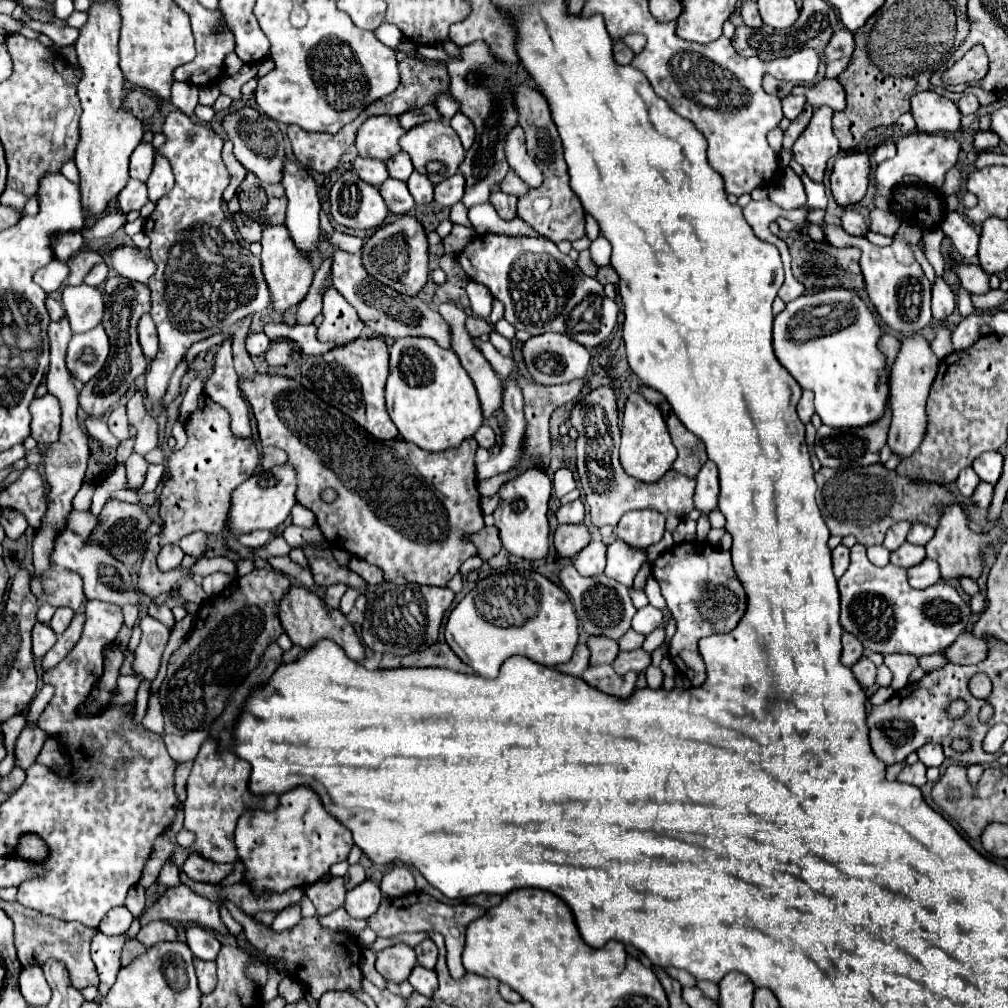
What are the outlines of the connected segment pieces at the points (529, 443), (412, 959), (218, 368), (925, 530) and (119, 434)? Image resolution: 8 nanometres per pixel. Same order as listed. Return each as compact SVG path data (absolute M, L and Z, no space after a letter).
M520 372L516 382L524 396L524 414L526 414L526 454L530 458L550 454L550 432L548 432L548 418L554 408L574 402L582 398L582 388L586 380L572 380L558 386L542 386L536 382L528 382Z
M394 944L376 954L376 970L388 982L404 982L416 966L416 952L406 944Z
M224 338L216 352L214 372L204 384L206 396L210 396L216 404L222 404L232 416L232 432L236 436L250 436L250 420L248 408L238 388L238 374L232 366L232 338Z
M914 524L910 528L910 534L908 534L908 542L910 544L926 544L930 542L934 536L934 528L930 526L924 526L924 524Z
M118 404L110 412L108 428L118 440L128 440L130 438L130 424L128 424L128 416L126 416L126 406L124 404Z

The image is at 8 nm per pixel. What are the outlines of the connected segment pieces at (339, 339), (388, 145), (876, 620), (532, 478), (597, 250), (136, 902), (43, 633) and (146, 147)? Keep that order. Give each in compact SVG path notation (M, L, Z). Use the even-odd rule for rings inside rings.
M328 286L324 292L322 312L324 312L324 322L318 328L320 342L332 342L334 346L344 346L362 336L364 330L362 320L334 286Z
M372 116L360 126L356 134L358 154L364 158L376 158L376 160L386 162L388 158L400 152L398 138L404 132L406 130L400 126L398 118Z
M856 544L850 548L850 566L844 572L844 576L838 580L838 590L840 590L840 624L846 632L854 634L866 650L880 652L882 656L886 654L912 654L916 658L926 656L926 654L936 654L944 652L952 642L966 632L970 624L970 608L968 604L960 598L956 588L952 588L946 582L936 582L934 586L926 590L916 590L908 584L906 580L906 570L888 564L886 568L878 568L870 564L866 558L866 548L862 544Z
M524 470L520 476L504 482L498 490L500 504L494 510L494 524L500 530L502 546L520 558L538 560L548 554L548 500L552 494L552 480L538 470Z
M598 236L592 246L590 246L590 254L592 254L592 260L598 264L598 266L606 266L610 264L610 254L612 254L612 246L610 242L604 238L604 236Z
M134 886L130 892L128 892L128 898L126 898L126 904L124 904L132 916L138 916L144 912L146 908L146 894L144 894L144 888L142 886Z
M36 624L32 630L32 654L34 658L42 658L56 644L56 634L46 624Z
M140 142L130 158L130 178L146 182L154 166L154 146Z

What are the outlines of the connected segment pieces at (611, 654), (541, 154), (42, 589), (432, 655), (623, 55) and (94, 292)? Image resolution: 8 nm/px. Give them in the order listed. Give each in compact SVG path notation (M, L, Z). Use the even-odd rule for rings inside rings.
M588 638L588 648L590 648L590 666L600 666L600 664L612 664L616 654L618 654L618 642L610 638Z
M518 86L514 88L514 104L520 114L520 126L526 132L526 146L528 152L536 158L538 164L542 164L544 172L544 182L540 188L532 188L526 196L520 198L518 202L518 216L526 220L538 234L552 242L562 242L562 240L578 240L586 236L584 230L584 208L580 204L580 198L572 192L570 188L570 176L568 176L568 166L564 160L564 150L562 142L556 130L556 124L550 114L550 106L546 98L540 94L538 88L534 86Z
M50 568L42 576L32 578L32 592L38 602L48 602L52 606L68 606L74 612L84 604L82 578L74 572L62 572Z
M434 644L424 652L418 654L410 654L410 656L390 656L384 654L380 660L378 668L428 668L428 666L436 666L436 668L448 668L454 672L462 672L462 674L474 674L474 670L464 664L452 650L448 644Z
M618 40L618 42L614 42L614 60L618 62L618 64L630 64L632 62L632 58L634 58L634 52L622 42L622 40Z
M86 284L66 286L62 292L62 304L68 314L72 332L88 332L102 322L104 300L98 288Z

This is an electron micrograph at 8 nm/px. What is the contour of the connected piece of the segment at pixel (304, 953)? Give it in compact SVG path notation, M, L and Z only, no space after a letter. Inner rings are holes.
M222 900L222 906L228 908L234 920L238 920L244 926L248 942L258 950L264 958L280 958L284 960L286 972L290 978L302 982L308 986L308 992L318 1000L328 990L360 990L360 960L362 960L362 946L354 934L348 932L330 932L324 930L318 922L318 918L302 918L300 924L296 924L290 930L274 932L270 926L256 922L250 914L242 912L234 902Z

